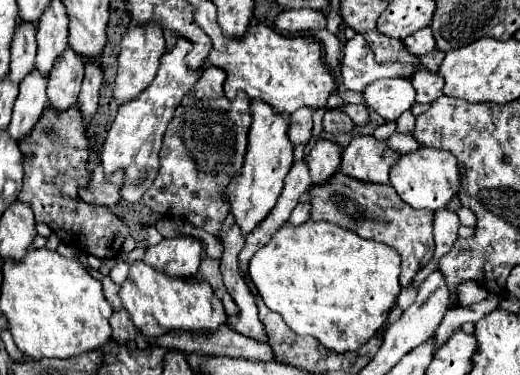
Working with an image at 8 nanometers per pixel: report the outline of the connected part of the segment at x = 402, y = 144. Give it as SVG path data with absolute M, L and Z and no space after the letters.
M408 131L408 133L394 133L394 135L388 139L388 145L390 145L394 151L402 153L402 155L420 149L420 145L416 143L416 137L412 135L412 131Z

